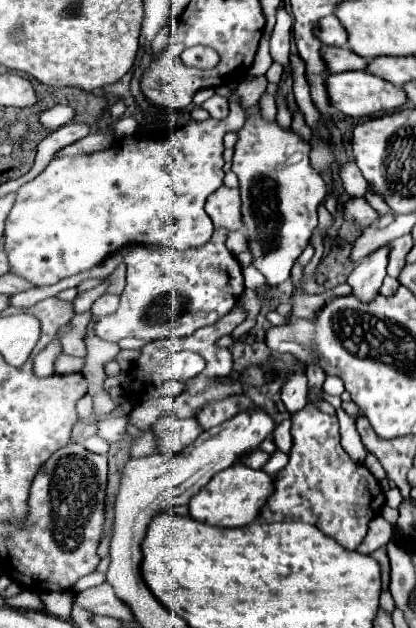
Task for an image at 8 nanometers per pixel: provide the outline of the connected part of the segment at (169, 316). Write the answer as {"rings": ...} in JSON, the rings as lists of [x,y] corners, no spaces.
{"rings":[[[218,228],[202,248],[182,252],[150,244],[132,246],[124,260],[128,278],[120,306],[114,314],[98,320],[98,338],[106,342],[118,342],[122,338],[152,342],[168,336],[190,336],[194,330],[226,316],[244,292],[244,276],[236,256],[222,244],[222,236],[226,236],[226,230]]]}

